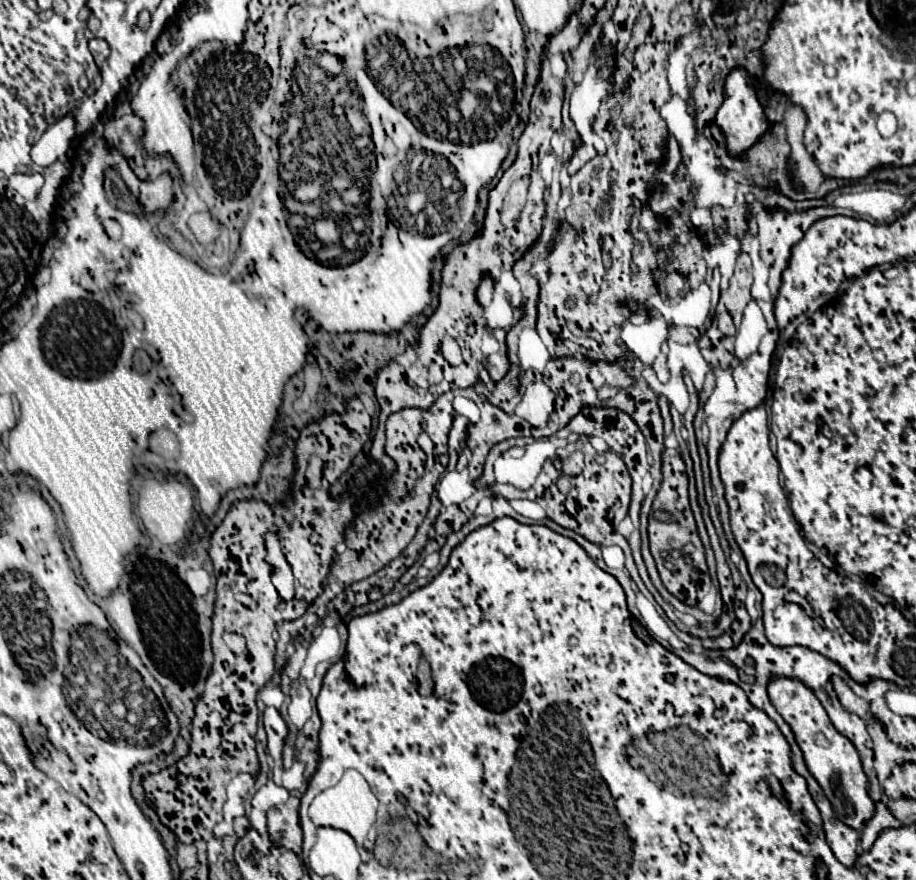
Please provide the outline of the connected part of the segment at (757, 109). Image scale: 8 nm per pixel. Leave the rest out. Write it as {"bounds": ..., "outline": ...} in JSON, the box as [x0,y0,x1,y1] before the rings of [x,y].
{"bounds":[717,68,769,156],"outline":[[[735,68],[727,80],[725,80],[725,102],[717,112],[717,126],[723,130],[723,134],[727,136],[727,148],[733,156],[739,156],[743,150],[747,150],[751,144],[755,144],[759,140],[759,136],[769,128],[769,122],[763,114],[763,106],[757,102],[755,90],[749,84],[749,74],[745,70]]]}

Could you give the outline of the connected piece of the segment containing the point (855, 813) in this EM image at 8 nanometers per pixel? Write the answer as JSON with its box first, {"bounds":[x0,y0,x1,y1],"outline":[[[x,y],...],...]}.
{"bounds":[769,678,875,832],"outline":[[[775,678],[769,684],[769,698],[775,710],[791,726],[795,740],[803,752],[805,764],[815,776],[815,780],[821,784],[825,796],[833,806],[835,816],[849,828],[861,832],[861,828],[873,816],[875,804],[867,794],[867,776],[861,768],[861,760],[855,746],[831,726],[831,720],[827,718],[827,712],[823,710],[821,702],[815,698],[815,694],[811,694],[807,686],[803,686],[803,682],[795,678]]]}

